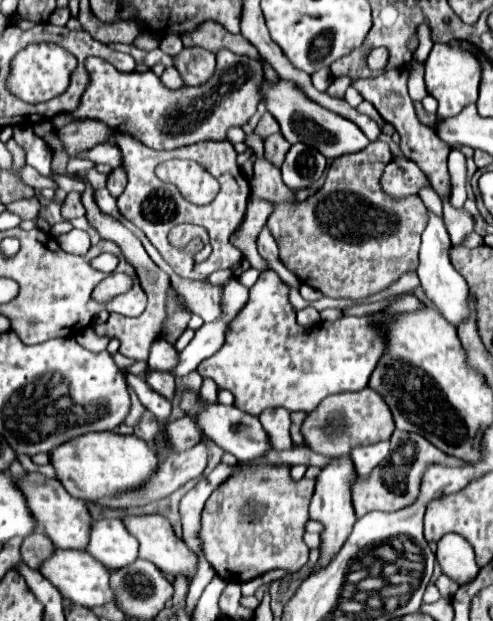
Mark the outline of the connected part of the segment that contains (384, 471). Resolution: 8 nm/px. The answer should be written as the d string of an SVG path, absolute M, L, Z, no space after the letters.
M394 430L392 432L392 448L390 448L390 458L378 464L366 478L356 476L352 484L352 506L356 512L356 518L362 518L366 512L372 510L384 510L384 512L394 512L400 510L412 500L416 500L418 490L420 490L420 476L424 474L424 468L432 462L440 464L464 464L458 458L446 456L442 450L438 450L434 444L430 444L424 436L412 434L412 432L402 432Z

